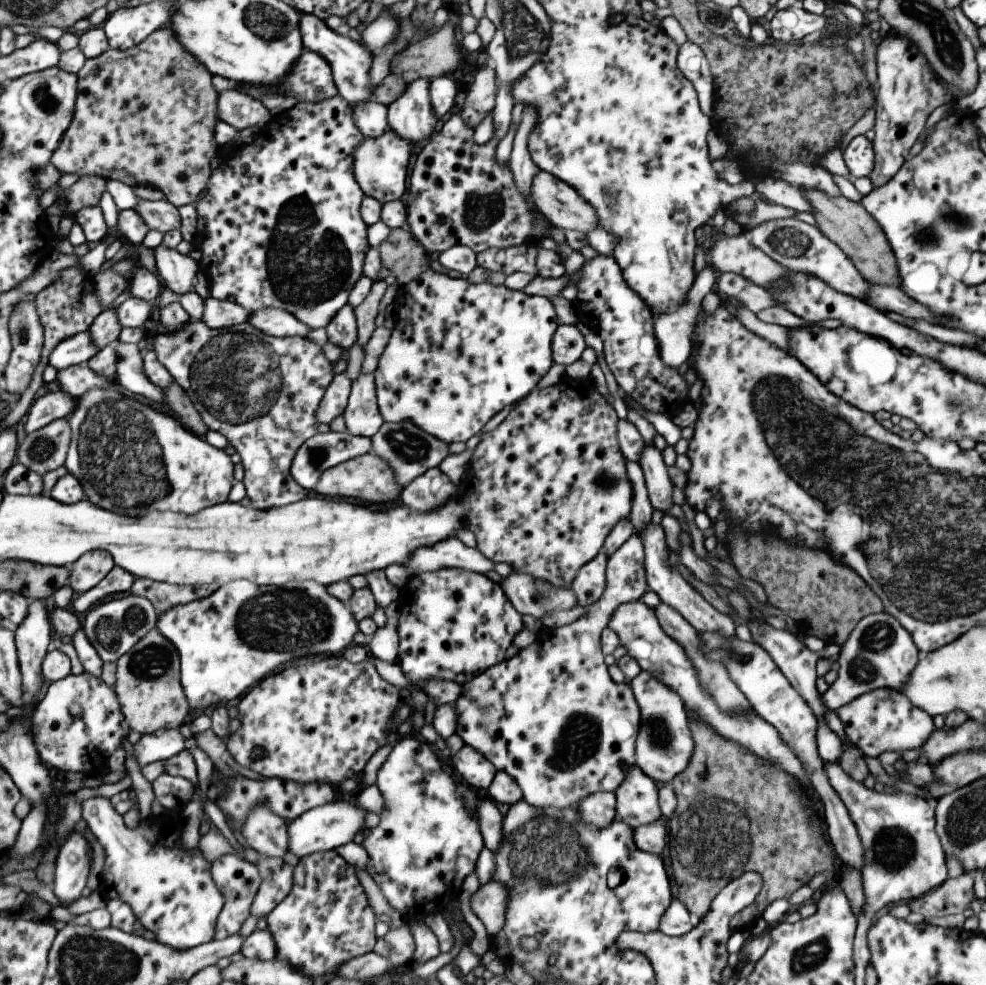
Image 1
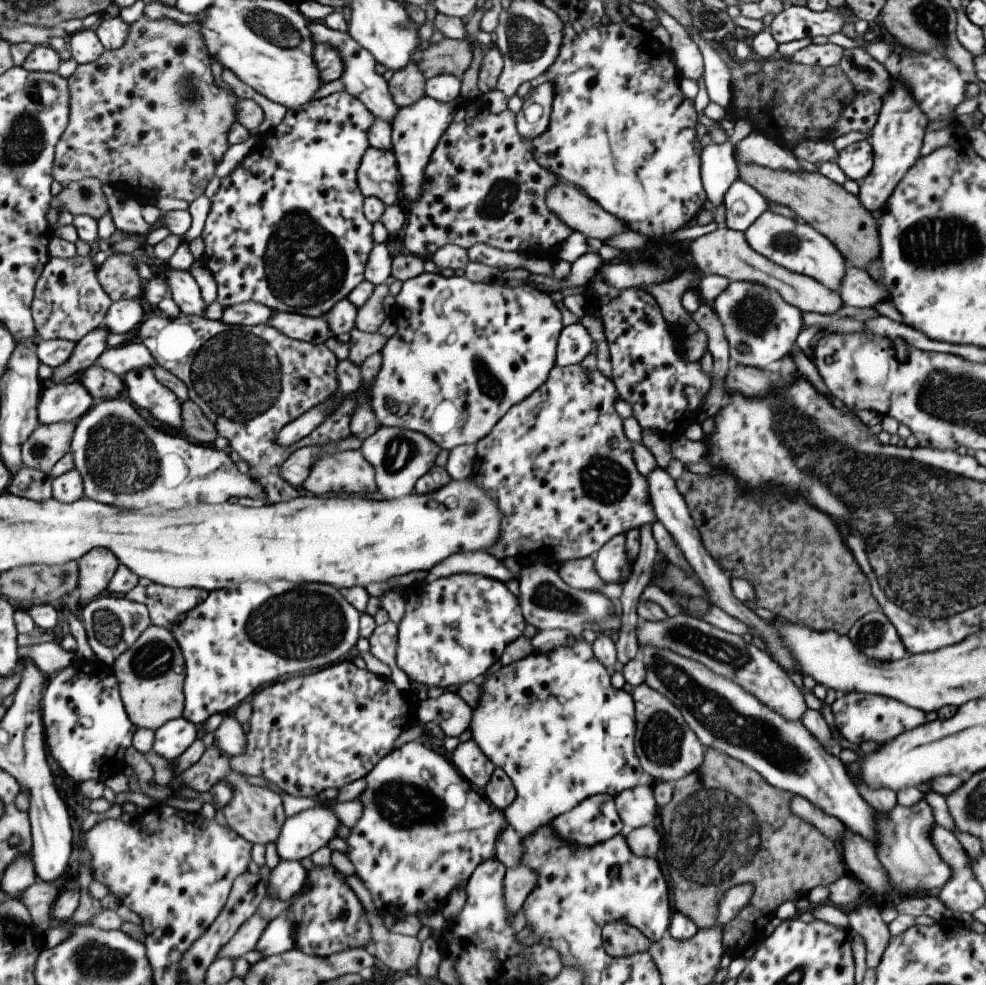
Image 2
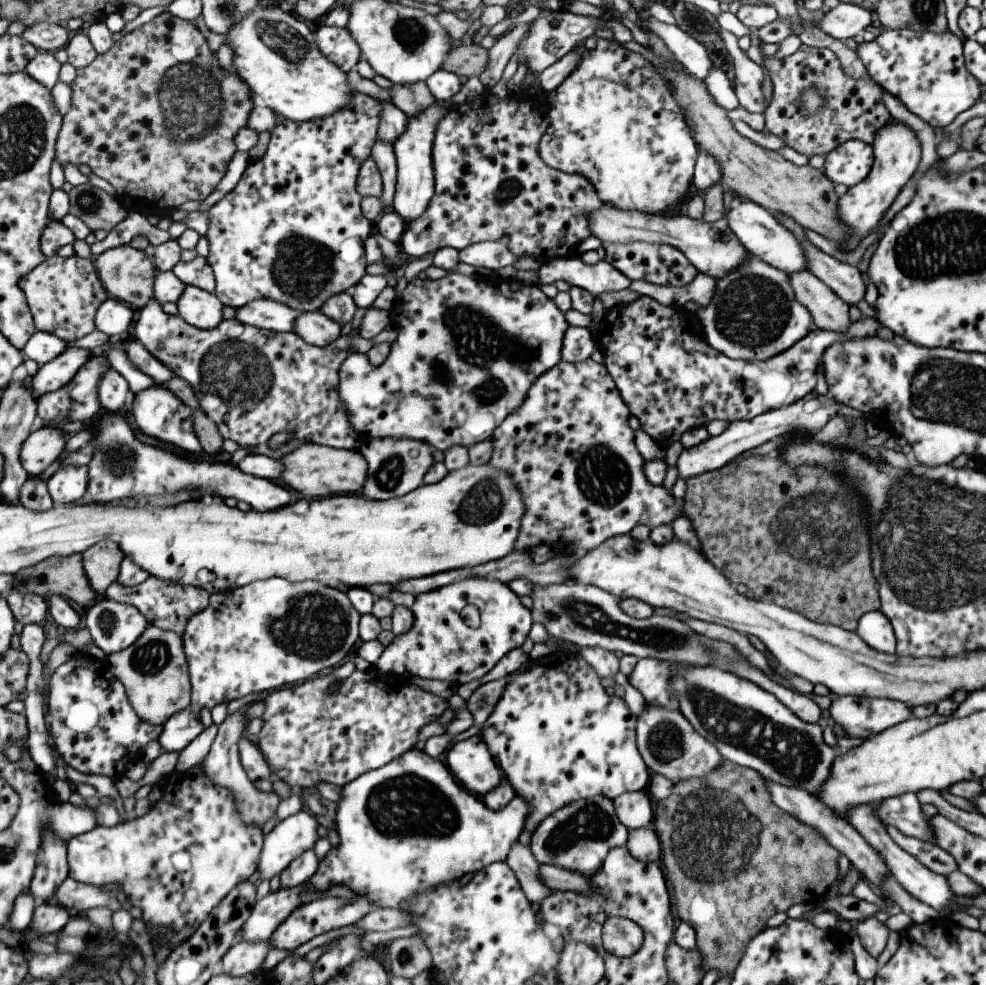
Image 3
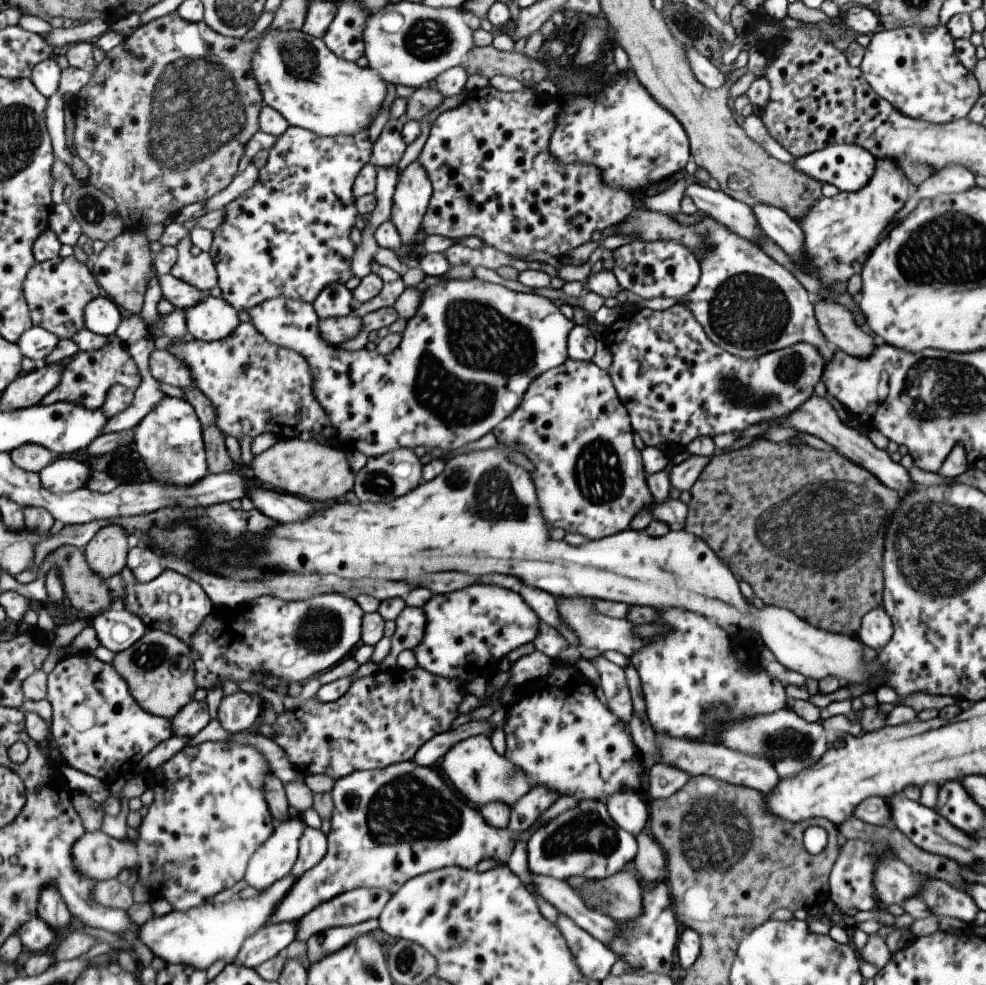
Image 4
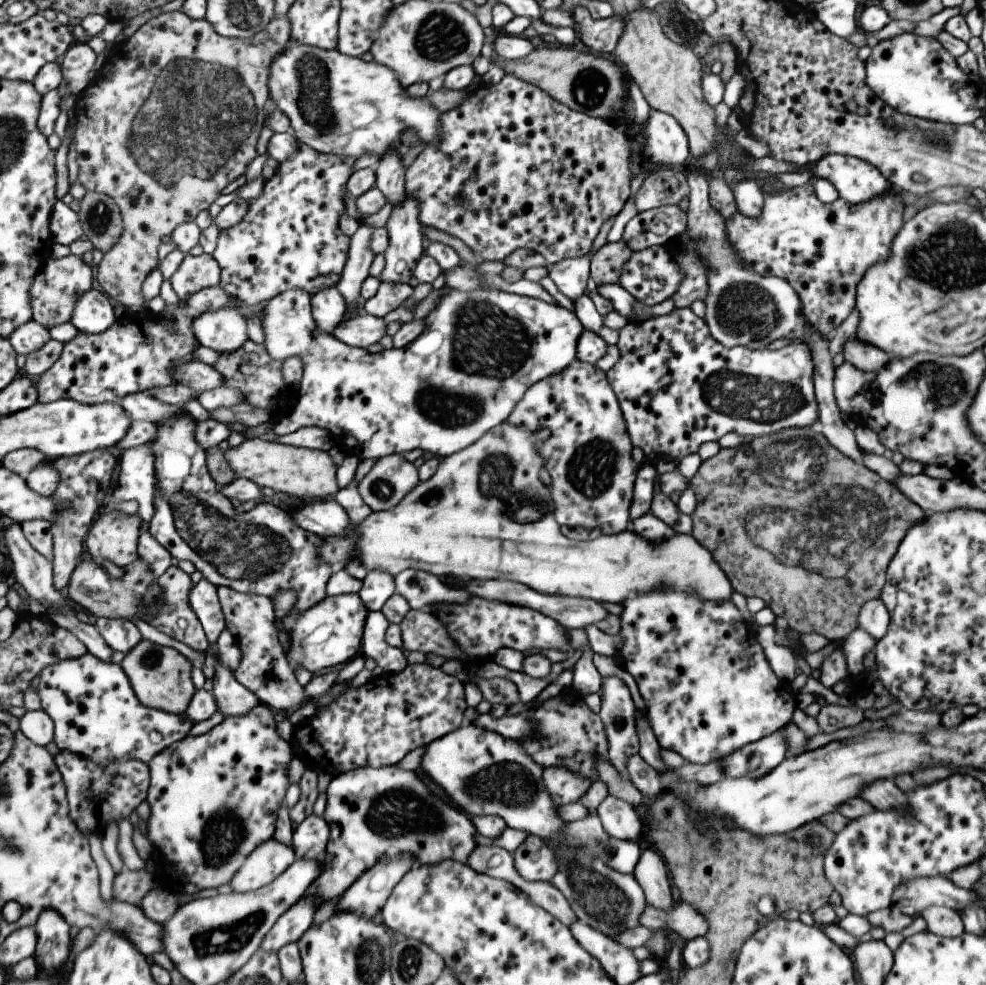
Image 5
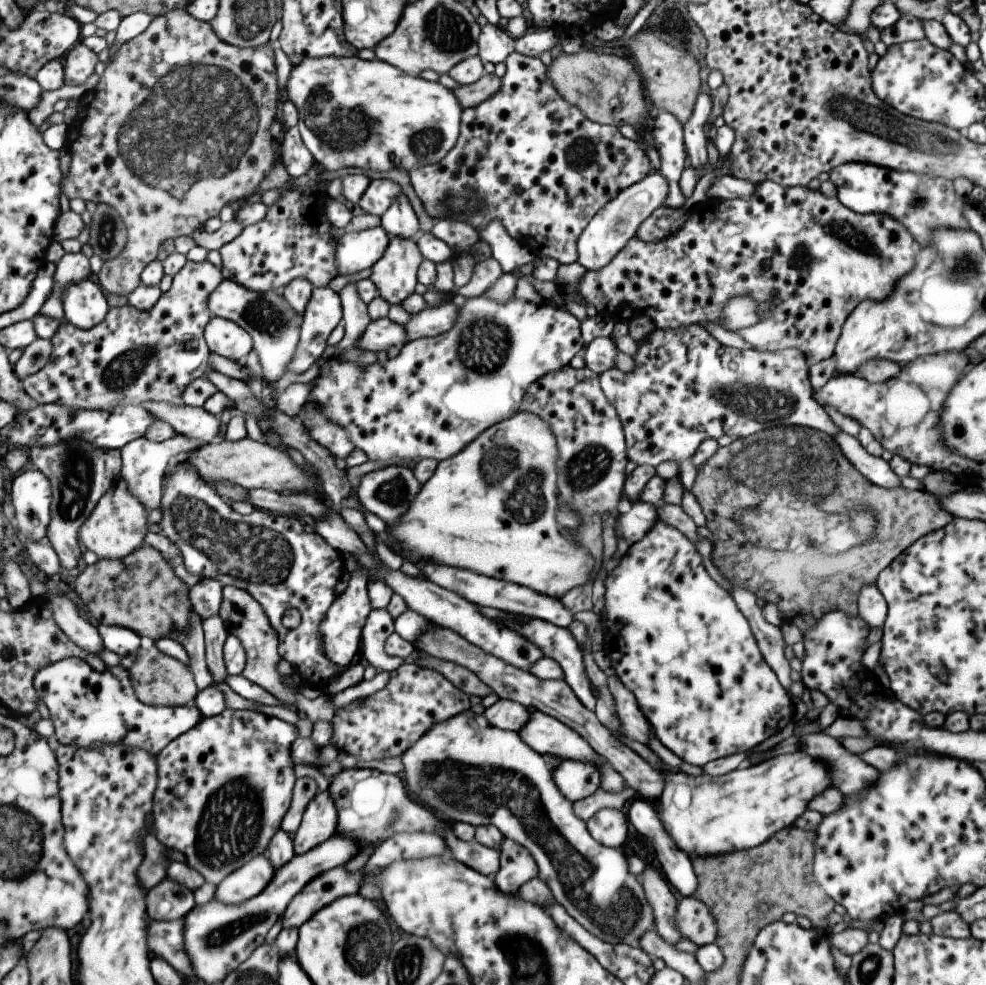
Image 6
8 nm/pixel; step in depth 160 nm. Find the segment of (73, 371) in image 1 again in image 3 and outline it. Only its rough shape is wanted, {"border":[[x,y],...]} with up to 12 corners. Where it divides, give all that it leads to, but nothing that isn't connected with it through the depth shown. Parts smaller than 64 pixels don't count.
{"border":[[111,368],[98,378],[96,393],[107,413],[124,412],[134,397]]}

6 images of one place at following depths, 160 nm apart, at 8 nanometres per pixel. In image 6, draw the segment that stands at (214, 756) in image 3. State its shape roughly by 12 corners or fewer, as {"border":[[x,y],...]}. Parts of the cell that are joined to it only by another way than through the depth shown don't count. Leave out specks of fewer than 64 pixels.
{"border":[[218,614],[202,620],[207,670],[215,684],[228,674],[221,647],[228,634]]}

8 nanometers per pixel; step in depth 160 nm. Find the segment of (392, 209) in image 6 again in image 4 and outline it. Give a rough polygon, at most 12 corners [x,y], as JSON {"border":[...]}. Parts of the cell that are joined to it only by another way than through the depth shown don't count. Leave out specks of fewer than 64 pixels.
{"border":[[392,115],[372,144],[375,168],[396,165],[406,147]]}

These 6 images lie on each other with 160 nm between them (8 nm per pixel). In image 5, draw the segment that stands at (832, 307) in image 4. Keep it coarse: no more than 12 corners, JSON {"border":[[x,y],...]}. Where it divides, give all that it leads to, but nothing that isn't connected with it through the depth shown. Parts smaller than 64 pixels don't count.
{"border":[[849,338],[844,362],[861,372],[877,372],[894,356]]}

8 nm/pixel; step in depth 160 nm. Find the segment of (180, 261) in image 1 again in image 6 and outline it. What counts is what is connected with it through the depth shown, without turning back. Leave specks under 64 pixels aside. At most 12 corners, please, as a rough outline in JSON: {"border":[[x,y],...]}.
{"border":[[211,316],[204,341],[215,353],[243,363],[249,334],[232,320]]}

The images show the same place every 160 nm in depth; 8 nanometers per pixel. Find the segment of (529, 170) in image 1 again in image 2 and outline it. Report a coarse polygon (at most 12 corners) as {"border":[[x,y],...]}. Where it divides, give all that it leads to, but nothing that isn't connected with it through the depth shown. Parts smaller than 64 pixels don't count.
{"border":[[534,83],[515,113],[525,142],[548,125],[553,87]]}

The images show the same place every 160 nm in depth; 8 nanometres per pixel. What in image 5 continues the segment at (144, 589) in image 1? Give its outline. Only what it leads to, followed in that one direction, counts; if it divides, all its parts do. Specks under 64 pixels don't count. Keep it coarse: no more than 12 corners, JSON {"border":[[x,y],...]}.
{"border":[[172,564],[161,604],[143,621],[191,650],[209,647],[189,602],[190,576]]}

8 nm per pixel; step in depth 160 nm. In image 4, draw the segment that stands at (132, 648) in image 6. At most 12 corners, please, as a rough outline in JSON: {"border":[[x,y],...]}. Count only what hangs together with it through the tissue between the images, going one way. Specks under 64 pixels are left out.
{"border":[[117,605],[90,621],[99,645],[114,653],[147,631]]}

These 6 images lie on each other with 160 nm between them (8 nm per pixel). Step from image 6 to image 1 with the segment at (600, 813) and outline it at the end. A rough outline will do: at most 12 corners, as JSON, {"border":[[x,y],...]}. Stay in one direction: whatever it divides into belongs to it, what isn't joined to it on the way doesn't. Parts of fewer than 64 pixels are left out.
{"border":[[626,766],[615,816],[632,830],[661,818],[659,785]]}

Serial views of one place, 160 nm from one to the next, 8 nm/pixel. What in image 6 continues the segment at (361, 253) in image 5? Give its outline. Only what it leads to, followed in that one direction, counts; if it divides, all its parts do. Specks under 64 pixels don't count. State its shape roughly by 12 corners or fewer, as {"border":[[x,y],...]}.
{"border":[[354,282],[340,298],[344,334],[338,351],[358,348],[356,342],[370,321]]}

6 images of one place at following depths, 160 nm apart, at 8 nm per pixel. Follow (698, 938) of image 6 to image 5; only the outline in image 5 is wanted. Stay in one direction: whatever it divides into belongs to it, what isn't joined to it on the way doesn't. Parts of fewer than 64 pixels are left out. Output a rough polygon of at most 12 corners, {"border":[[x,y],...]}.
{"border":[[689,904],[645,906],[639,925],[687,942],[709,929]]}

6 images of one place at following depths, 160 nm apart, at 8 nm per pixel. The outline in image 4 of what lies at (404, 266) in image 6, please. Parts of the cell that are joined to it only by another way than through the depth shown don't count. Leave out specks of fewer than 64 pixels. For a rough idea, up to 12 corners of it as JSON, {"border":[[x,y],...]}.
{"border":[[414,159],[398,175],[389,220],[409,257],[431,193]]}

